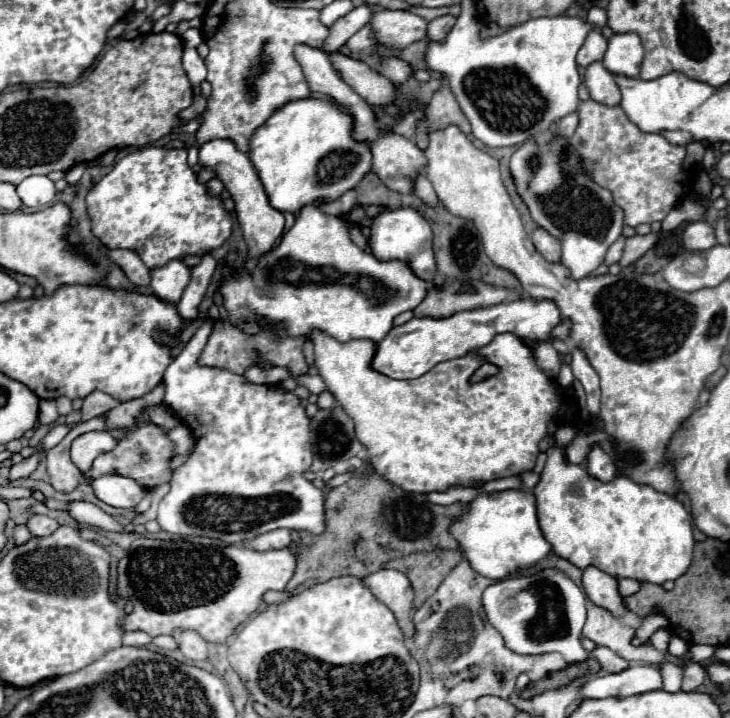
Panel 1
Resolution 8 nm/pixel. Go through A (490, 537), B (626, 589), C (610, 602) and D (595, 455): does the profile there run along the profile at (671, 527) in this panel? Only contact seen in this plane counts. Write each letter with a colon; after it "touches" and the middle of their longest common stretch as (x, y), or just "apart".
A: touches (538, 522)
B: touches (628, 577)
C: touches (601, 570)
D: touches (595, 477)

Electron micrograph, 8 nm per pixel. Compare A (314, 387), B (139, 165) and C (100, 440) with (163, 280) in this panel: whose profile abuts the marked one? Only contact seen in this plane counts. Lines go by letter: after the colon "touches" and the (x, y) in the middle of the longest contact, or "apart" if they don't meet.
A: apart
B: touches (166, 263)
C: apart

